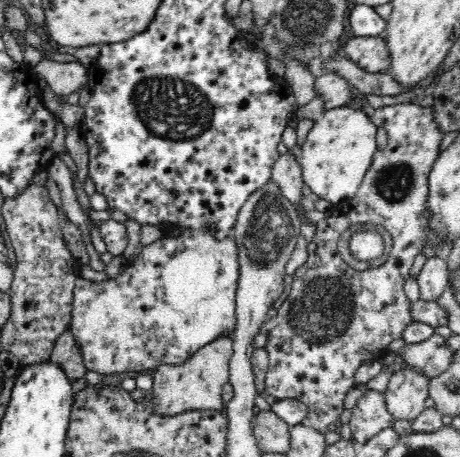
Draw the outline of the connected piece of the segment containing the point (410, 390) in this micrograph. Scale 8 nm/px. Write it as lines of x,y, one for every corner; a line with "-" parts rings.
403,368
390,377
384,399
394,421
412,422
422,414
424,400
429,396
428,382
430,378
413,368

